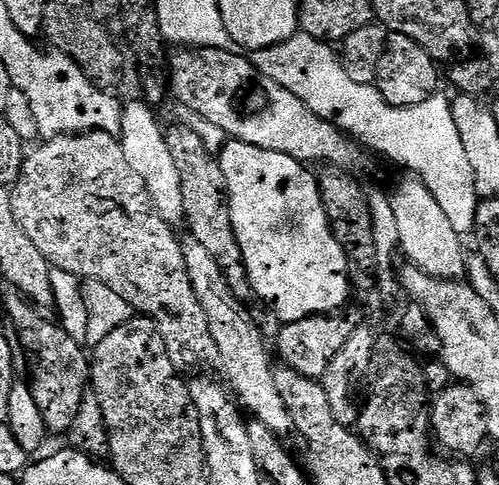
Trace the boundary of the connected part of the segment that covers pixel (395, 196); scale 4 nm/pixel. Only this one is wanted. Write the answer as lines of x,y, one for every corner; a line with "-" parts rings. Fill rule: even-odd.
405,176
405,179
394,189
391,194
391,215
393,214
393,226
397,229
397,242
401,250
406,254
408,265
418,266
423,272
427,272
436,278
442,278
448,282
456,282
465,278
465,260
467,250
461,247
462,235
451,228
443,208
431,196
431,192
419,179

